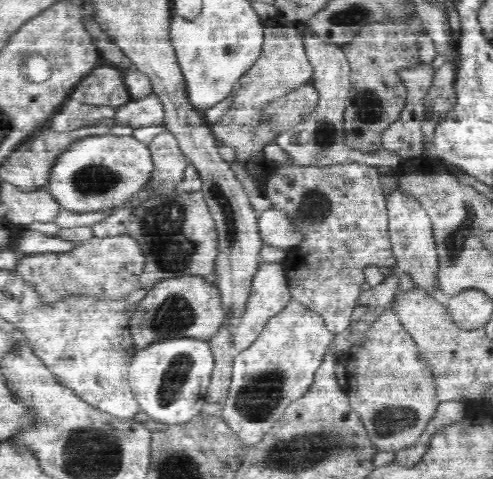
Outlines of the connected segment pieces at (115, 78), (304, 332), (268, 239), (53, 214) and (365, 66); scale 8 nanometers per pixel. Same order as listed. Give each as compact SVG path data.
M112 66L92 69L76 84L69 97L84 104L114 108L132 99L125 85L125 73Z
M290 300L281 312L268 319L248 348L235 352L228 400L220 416L242 448L260 442L286 407L310 390L336 335L316 312Z
M268 209L256 218L258 234L263 246L272 246L278 250L287 251L299 244L301 236L292 227L292 223L286 220L284 214Z
M1 183L1 201L8 208L7 223L22 229L33 222L52 222L63 209L46 188L24 192L10 183Z
M418 16L388 18L370 22L352 41L340 46L351 66L351 88L344 110L344 147L368 154L383 149L383 132L398 120L407 101L406 87L398 79L396 70L421 62L418 44L424 32Z

